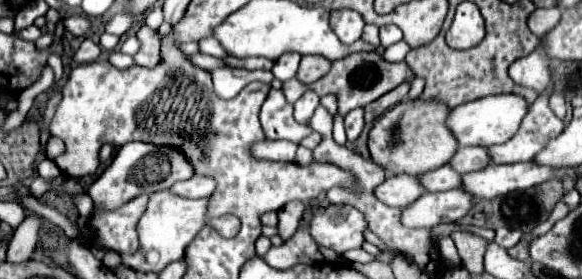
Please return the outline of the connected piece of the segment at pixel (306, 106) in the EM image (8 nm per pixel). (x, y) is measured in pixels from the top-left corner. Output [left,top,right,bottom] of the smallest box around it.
[294,91,320,125]

